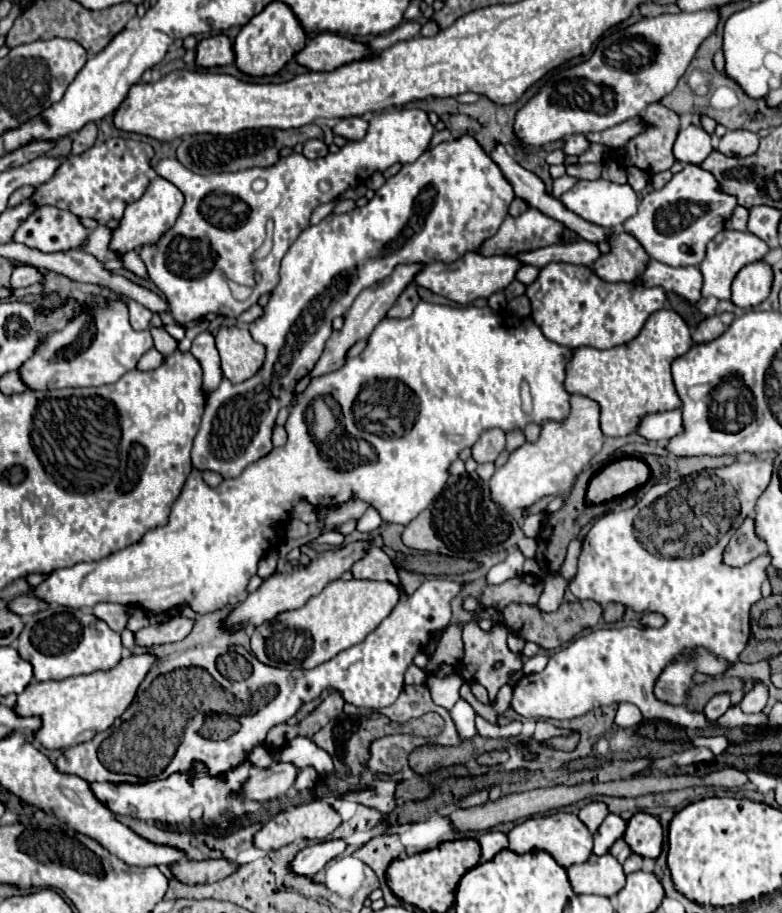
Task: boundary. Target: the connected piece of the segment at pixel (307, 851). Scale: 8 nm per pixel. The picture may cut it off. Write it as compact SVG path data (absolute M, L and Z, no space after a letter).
M336 839L336 841L324 841L324 843L316 843L310 847L304 847L302 851L296 853L296 857L288 863L288 869L296 875L304 875L304 877L312 877L316 875L320 869L324 869L324 865L334 859L336 855L340 855L346 849L346 843Z

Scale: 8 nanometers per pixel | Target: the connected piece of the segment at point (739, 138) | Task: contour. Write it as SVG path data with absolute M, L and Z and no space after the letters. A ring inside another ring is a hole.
M728 131L720 141L718 141L718 151L728 155L728 157L748 157L756 153L760 143L760 137L752 131Z

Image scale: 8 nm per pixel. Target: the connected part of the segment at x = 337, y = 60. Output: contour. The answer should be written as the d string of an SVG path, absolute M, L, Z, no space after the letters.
M318 33L294 55L294 61L306 69L310 67L310 71L328 71L344 65L344 61L352 61L352 57L368 57L368 53L370 49L362 43L336 33Z

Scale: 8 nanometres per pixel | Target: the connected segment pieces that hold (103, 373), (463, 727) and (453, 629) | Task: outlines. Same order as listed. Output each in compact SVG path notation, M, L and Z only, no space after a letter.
M86 295L80 303L80 313L72 317L64 329L48 333L40 345L36 347L34 355L18 369L22 383L28 389L60 389L60 387L92 387L92 385L106 385L116 383L124 373L136 367L138 359L152 349L152 335L150 331L134 331L128 321L128 305L122 297L100 297L100 295Z
M460 699L452 709L450 709L450 717L456 725L458 737L462 740L469 740L478 735L475 725L475 711L464 701Z
M448 625L440 645L436 649L436 653L432 655L432 659L428 661L428 673L432 673L440 663L450 663L454 667L458 667L460 659L464 655L464 647L462 647L462 627L458 625Z

